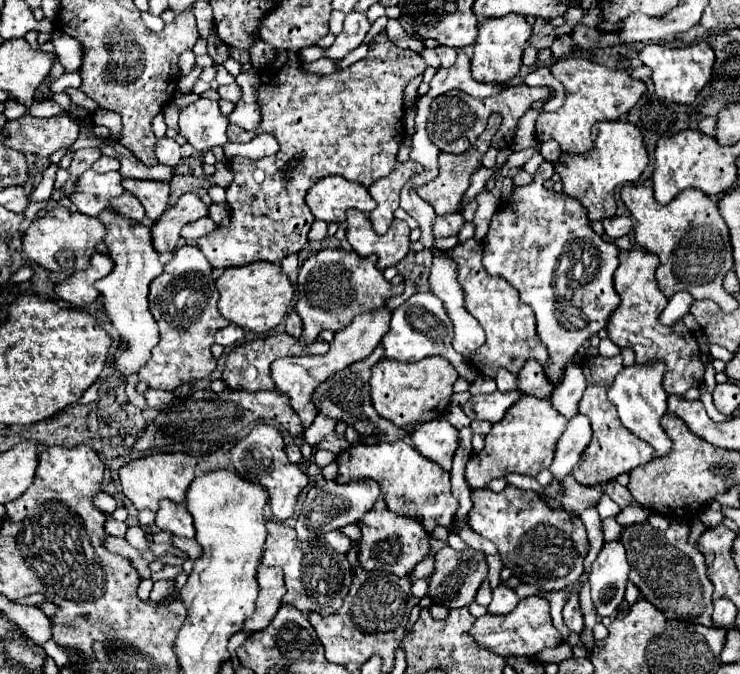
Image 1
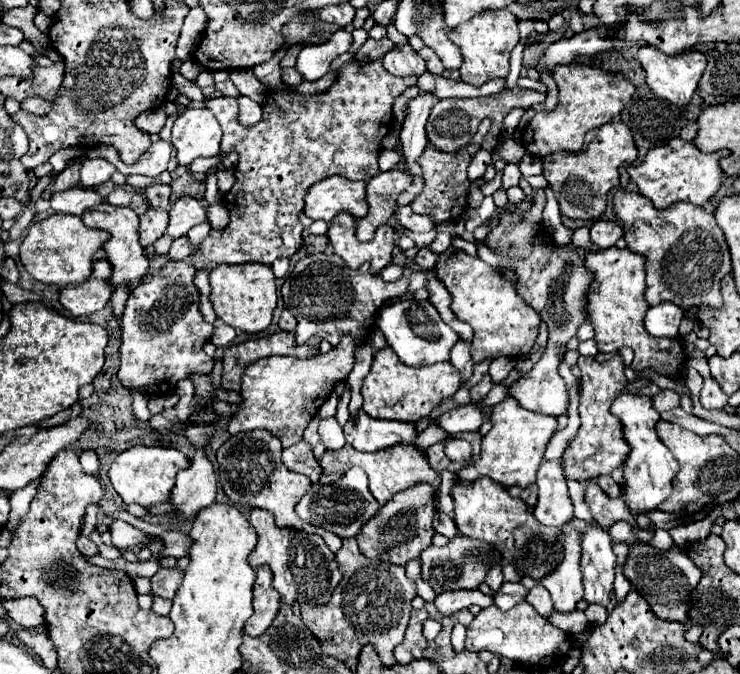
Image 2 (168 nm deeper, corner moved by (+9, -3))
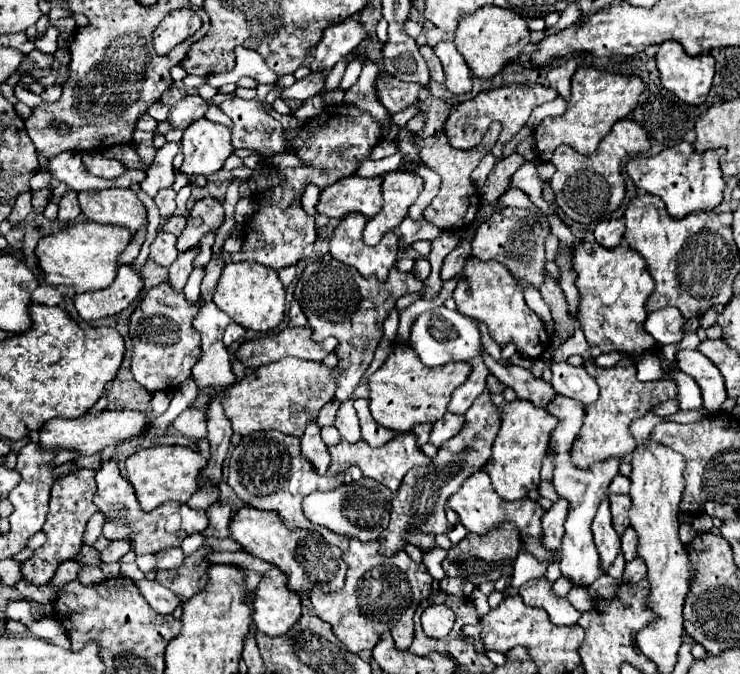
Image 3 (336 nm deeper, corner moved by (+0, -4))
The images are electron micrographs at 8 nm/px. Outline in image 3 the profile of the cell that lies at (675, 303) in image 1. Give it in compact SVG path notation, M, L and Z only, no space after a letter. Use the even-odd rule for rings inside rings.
M664 307L660 311L652 311L646 321L644 329L654 337L658 345L670 345L678 343L684 333L684 317L678 309Z

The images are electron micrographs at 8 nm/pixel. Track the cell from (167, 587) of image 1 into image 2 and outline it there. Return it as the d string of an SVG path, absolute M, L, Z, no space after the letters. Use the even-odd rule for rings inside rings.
M161 568L155 576L151 576L151 592L161 598L173 598L181 580L183 572L179 568Z

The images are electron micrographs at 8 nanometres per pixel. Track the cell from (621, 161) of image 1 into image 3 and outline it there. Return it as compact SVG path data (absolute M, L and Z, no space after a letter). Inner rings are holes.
M620 119L614 123L612 131L600 141L598 149L592 155L580 155L568 145L562 145L554 151L552 165L556 173L550 179L550 187L556 195L556 205L560 211L578 223L596 225L604 219L610 219L610 213L618 209L624 199L624 179L620 175L620 163L626 155L636 151L648 151L650 141L646 131L632 119Z

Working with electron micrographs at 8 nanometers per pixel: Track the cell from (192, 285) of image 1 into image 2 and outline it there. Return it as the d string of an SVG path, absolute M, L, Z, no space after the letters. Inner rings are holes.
M169 262L157 274L147 276L137 288L131 290L127 308L121 320L121 368L119 378L127 388L137 388L143 394L167 394L171 392L179 380L191 378L193 374L209 374L213 368L213 360L205 356L203 344L213 334L213 324L209 324L199 308L199 288L195 286L195 268L189 262Z

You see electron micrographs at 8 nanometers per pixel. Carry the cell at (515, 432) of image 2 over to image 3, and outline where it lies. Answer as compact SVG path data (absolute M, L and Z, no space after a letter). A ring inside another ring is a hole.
M514 399L502 407L502 425L492 447L492 457L486 463L486 473L492 479L492 487L504 501L516 501L526 497L540 485L540 467L548 449L550 433L556 427L556 417L544 409L536 409L530 401Z

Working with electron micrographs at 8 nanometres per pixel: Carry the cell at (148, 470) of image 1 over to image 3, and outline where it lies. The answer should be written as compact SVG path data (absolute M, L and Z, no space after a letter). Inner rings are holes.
M184 445L140 449L138 453L126 459L128 481L136 489L136 497L144 511L152 511L166 501L186 503L196 491L196 479L198 479L200 469L204 469L204 465L206 465L206 459L198 451Z

